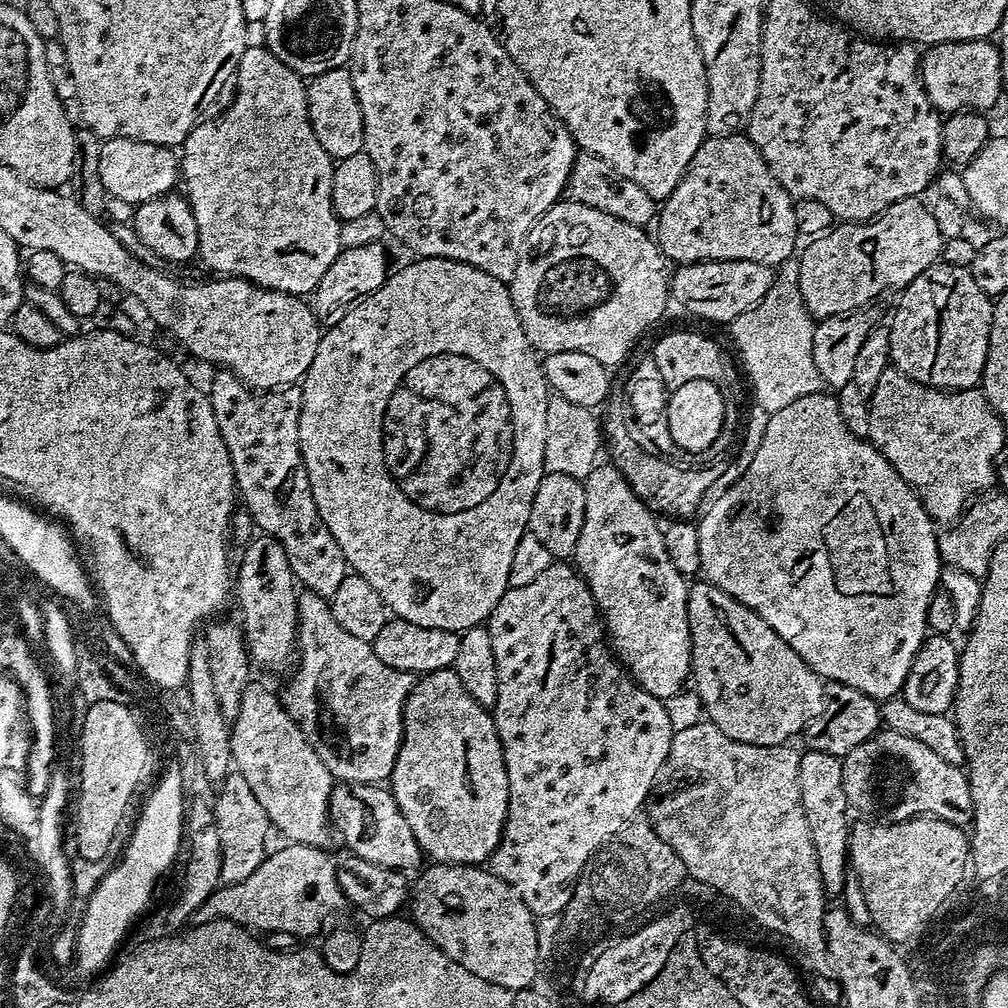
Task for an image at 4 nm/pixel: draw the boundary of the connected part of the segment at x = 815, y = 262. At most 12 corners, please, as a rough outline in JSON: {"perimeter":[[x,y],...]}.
{"perimeter":[[911,196],[840,222],[799,253],[817,321],[903,290],[941,259]]}

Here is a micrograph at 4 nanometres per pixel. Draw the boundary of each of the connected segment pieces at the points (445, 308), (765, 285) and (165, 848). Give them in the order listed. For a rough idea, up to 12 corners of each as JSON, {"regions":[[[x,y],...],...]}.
{"regions":[[[430,256],[321,335],[314,506],[393,617],[509,588],[550,389]],[[679,265],[670,292],[727,325],[773,291],[773,265]],[[172,764],[86,902],[74,966],[95,977],[184,836]]]}

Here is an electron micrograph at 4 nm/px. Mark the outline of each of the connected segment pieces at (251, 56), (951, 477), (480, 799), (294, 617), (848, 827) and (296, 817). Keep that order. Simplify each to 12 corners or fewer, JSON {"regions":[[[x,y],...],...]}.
{"regions":[[[267,46],[184,139],[199,259],[307,297],[334,161]],[[895,366],[867,439],[948,526],[997,483],[1006,426],[979,387]],[[417,679],[390,781],[420,851],[491,861],[508,817],[489,709]],[[253,539],[236,576],[257,665],[298,652],[296,577],[277,540]],[[800,752],[802,810],[825,897],[843,897],[853,821],[843,759]],[[249,683],[232,763],[291,843],[327,849],[334,777]]]}

